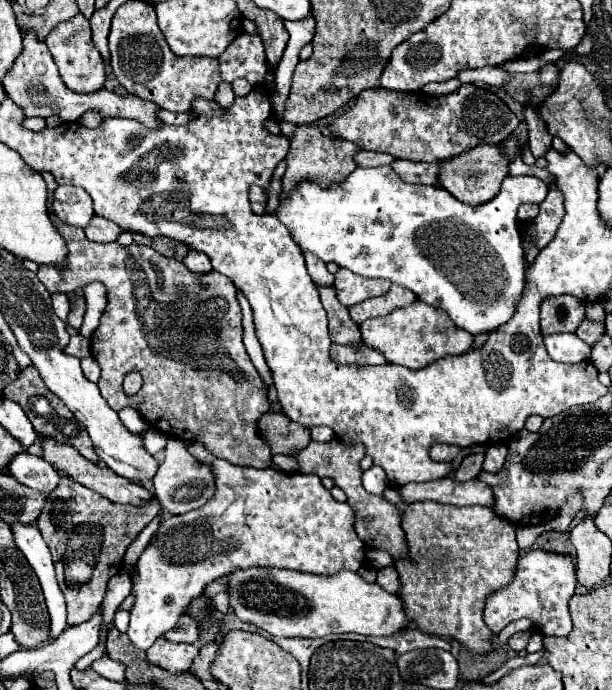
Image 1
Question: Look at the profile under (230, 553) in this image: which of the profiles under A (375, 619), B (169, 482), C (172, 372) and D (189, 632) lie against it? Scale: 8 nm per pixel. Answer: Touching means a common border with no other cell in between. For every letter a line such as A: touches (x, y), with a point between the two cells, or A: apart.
A: touches (293, 570)
B: touches (212, 475)
C: touches (224, 458)
D: touches (175, 625)

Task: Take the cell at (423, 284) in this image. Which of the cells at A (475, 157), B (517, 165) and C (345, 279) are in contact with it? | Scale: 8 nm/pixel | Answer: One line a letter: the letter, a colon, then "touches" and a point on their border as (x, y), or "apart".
A: touches (466, 202)
B: touches (530, 175)
C: touches (365, 276)

